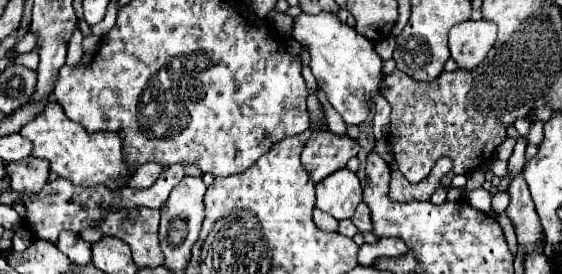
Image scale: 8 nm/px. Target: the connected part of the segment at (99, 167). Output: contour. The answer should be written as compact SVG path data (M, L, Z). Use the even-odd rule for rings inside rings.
M47 102L43 112L39 112L29 124L25 124L19 134L33 142L33 156L47 158L51 170L61 178L71 180L75 186L95 186L105 184L107 188L115 190L117 186L125 184L133 170L123 164L121 158L121 140L115 132L99 132L97 136L87 134L87 130L69 120L63 108L57 102Z

